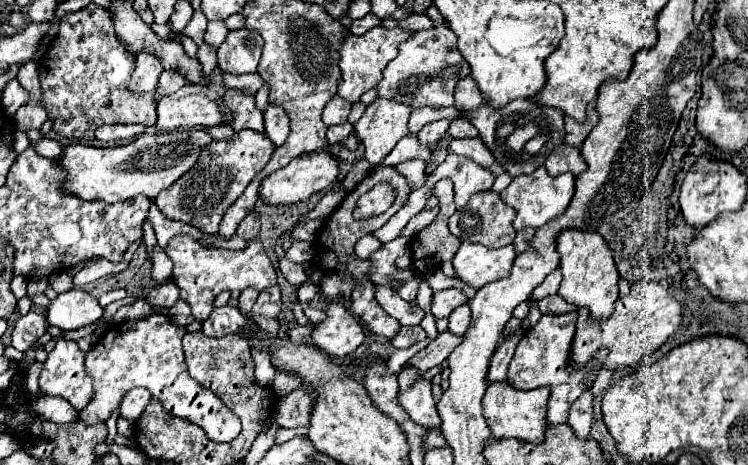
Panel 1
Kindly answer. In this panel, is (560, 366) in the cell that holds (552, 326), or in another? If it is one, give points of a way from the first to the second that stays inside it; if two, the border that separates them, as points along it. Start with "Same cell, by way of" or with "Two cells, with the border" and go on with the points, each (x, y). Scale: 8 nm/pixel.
Same cell, by way of (550, 345)

